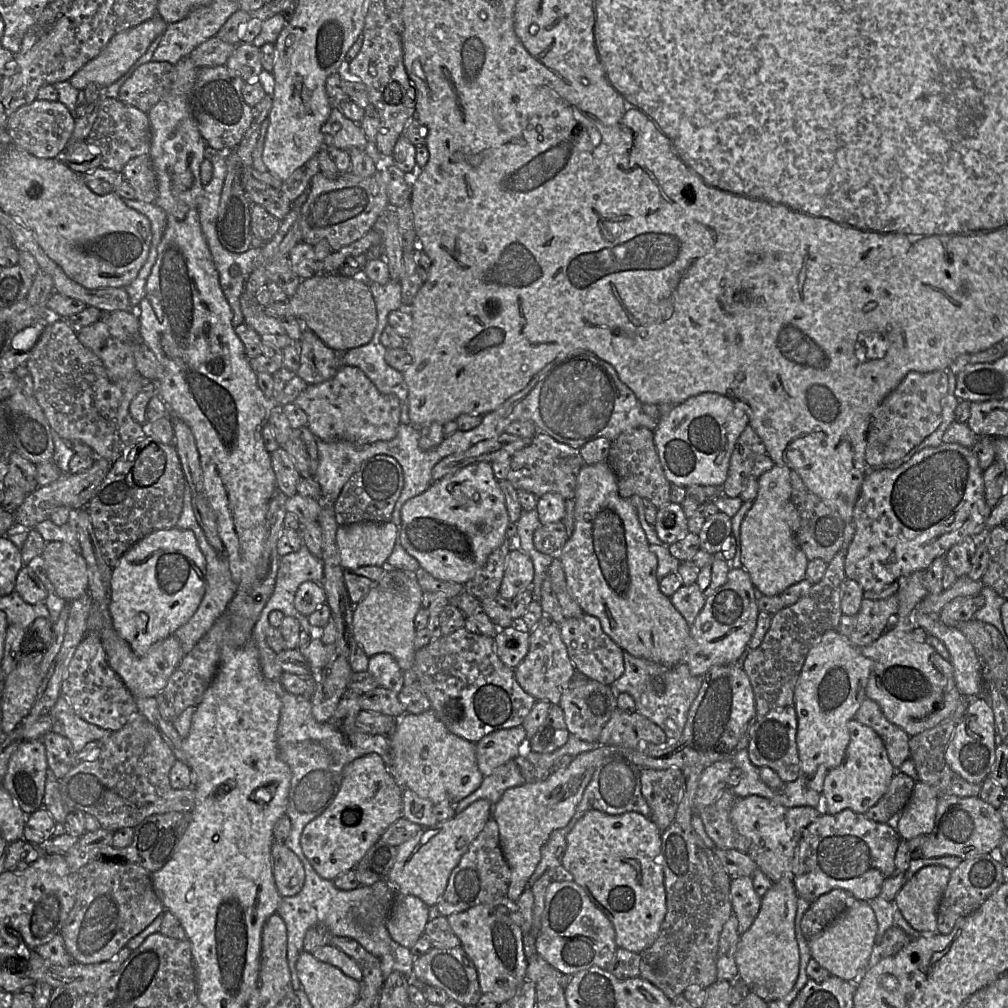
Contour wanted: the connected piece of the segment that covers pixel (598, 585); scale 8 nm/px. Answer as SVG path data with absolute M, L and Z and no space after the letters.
M607 460L581 468L577 476L574 502L574 529L562 548L559 559L568 590L583 613L598 618L603 631L623 651L634 657L667 668L685 662L691 625L674 608L670 598L660 591L656 577L657 557L649 550L650 544L629 498L619 495L616 475Z

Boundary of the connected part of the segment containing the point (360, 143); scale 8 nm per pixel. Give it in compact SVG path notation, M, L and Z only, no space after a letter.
M333 105L330 116L321 130L324 135L324 146L328 150L330 147L348 152L353 147L370 150L370 144L359 124L345 117L338 105Z

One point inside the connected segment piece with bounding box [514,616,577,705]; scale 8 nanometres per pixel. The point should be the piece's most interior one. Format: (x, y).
(546, 669)

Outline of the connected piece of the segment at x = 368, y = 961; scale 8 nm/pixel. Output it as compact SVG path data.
M333 936L329 945L335 946L355 960L362 971L360 983L368 986L368 988L375 989L376 993L380 993L384 979L377 957L369 953L356 940L349 937Z

